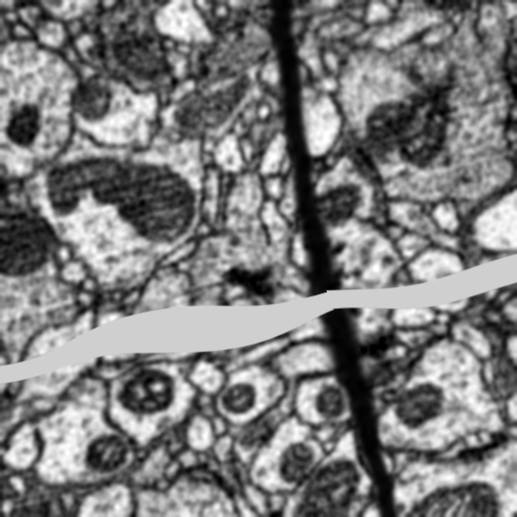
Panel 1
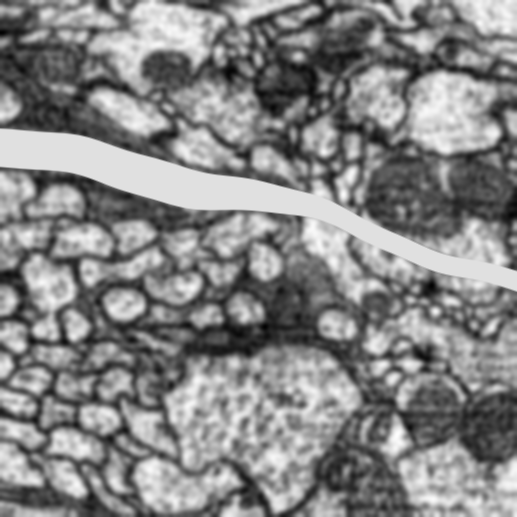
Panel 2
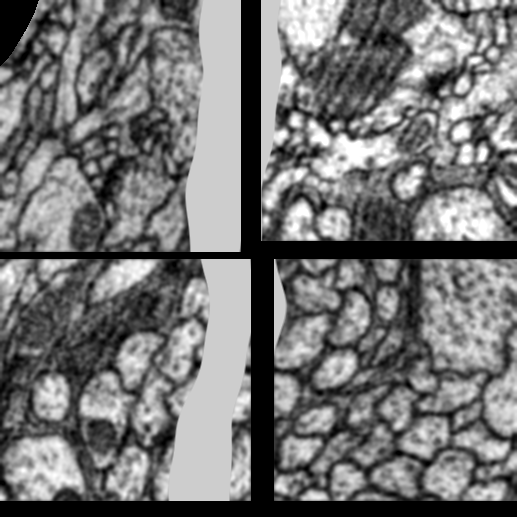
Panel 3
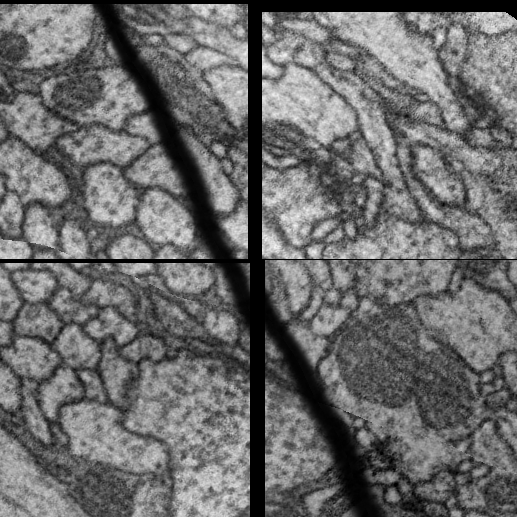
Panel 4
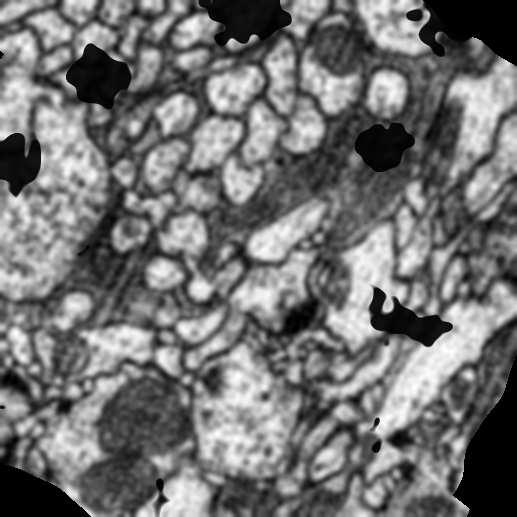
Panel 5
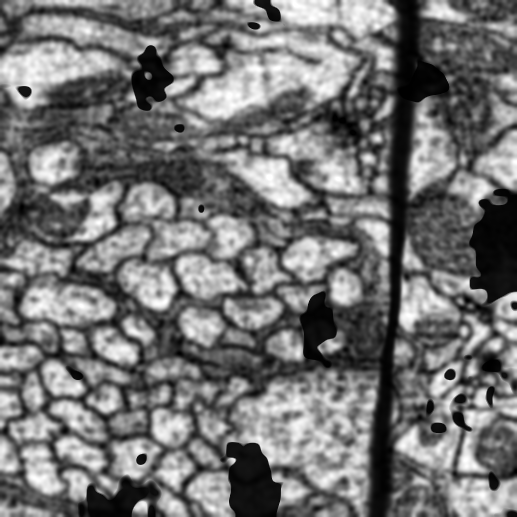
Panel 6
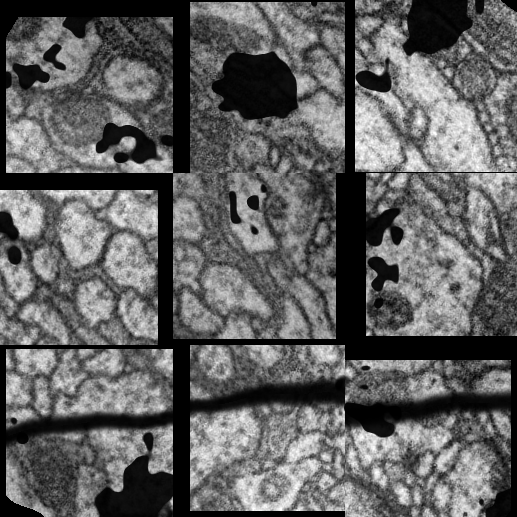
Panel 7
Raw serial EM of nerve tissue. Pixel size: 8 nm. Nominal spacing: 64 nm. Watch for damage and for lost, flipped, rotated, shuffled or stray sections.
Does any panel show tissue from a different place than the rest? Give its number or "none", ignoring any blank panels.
1

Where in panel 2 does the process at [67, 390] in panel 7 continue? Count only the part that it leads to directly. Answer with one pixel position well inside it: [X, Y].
[148, 428]

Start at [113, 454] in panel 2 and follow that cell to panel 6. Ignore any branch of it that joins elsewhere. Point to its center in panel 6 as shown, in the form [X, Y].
[174, 469]

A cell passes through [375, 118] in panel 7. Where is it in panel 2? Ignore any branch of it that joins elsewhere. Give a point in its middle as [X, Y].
[162, 45]

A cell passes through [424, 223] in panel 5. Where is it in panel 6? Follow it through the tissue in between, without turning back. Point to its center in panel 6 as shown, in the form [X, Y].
[195, 60]

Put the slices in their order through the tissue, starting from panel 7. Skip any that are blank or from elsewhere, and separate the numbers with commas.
7, 6, 5, 4, 3, 2

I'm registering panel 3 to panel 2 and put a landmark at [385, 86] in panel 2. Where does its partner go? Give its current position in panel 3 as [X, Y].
[180, 69]

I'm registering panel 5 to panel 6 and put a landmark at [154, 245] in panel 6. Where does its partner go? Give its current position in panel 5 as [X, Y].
[267, 113]

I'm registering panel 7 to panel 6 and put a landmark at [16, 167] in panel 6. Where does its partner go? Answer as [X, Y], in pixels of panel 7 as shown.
[99, 59]

